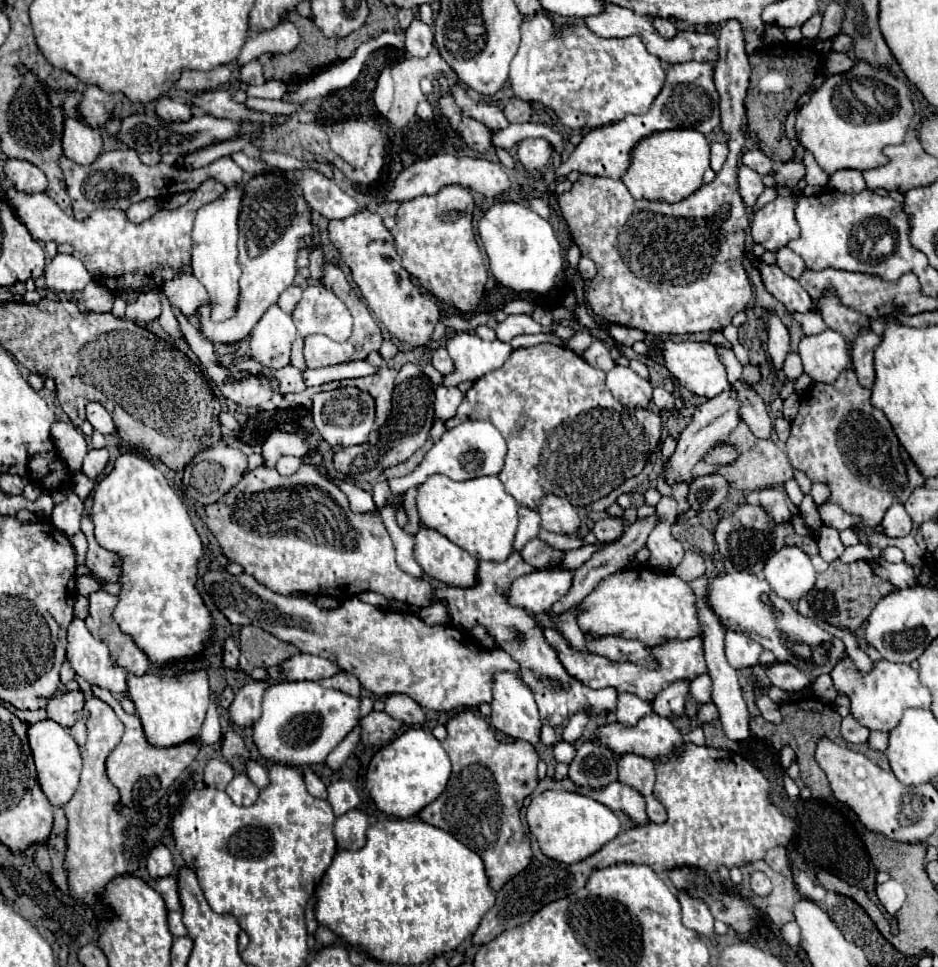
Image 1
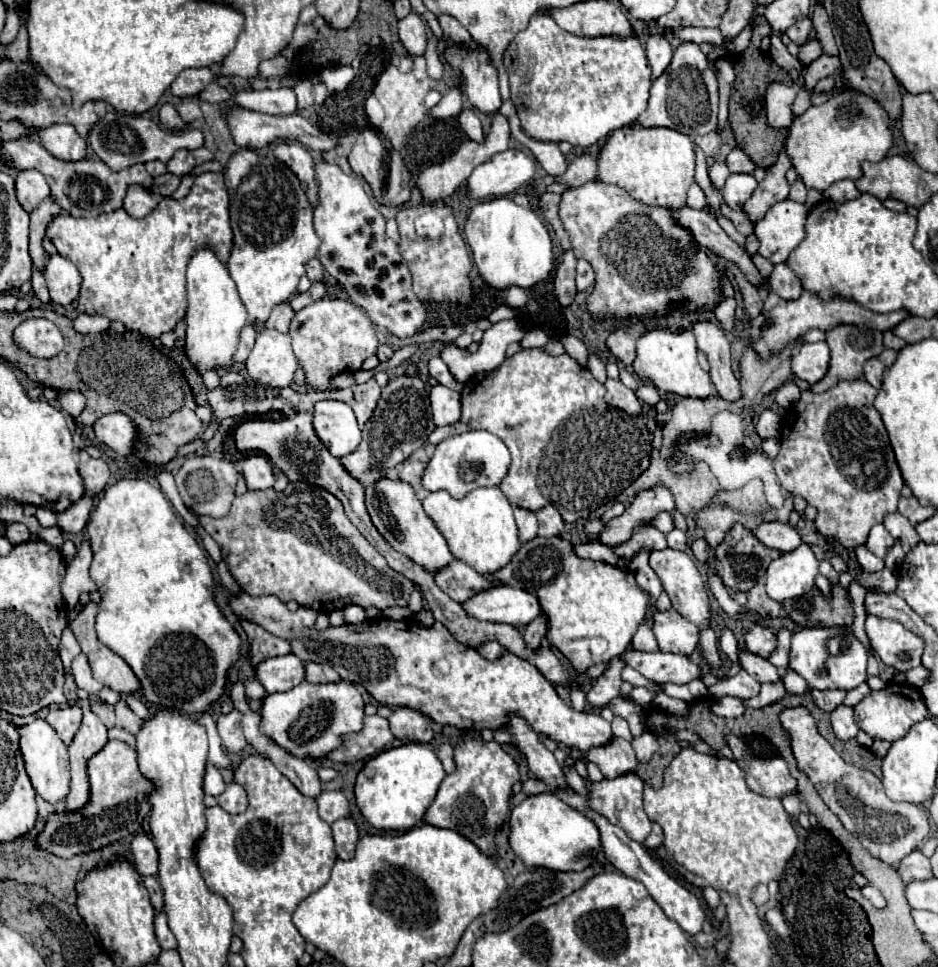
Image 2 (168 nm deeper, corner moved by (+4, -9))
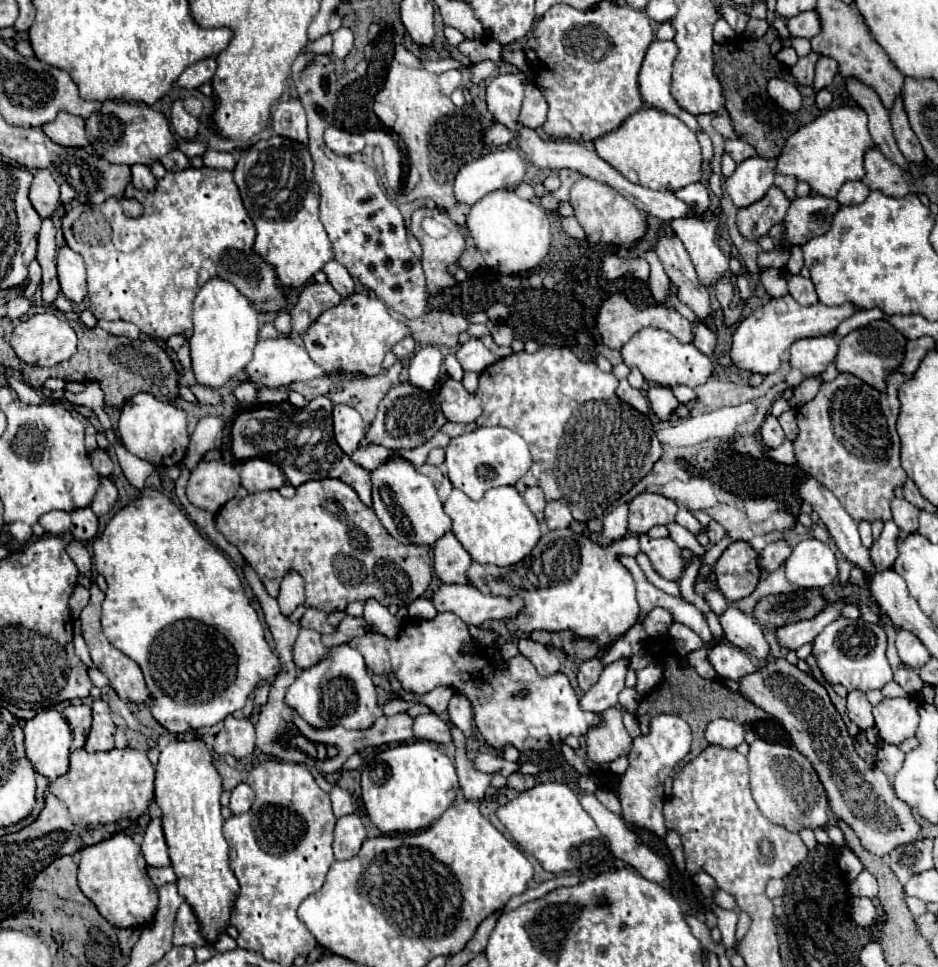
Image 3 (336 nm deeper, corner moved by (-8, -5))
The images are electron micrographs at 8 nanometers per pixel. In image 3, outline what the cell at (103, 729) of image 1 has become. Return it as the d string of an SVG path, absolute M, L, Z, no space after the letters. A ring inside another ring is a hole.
M103 700L93 702L93 728L87 736L85 750L87 752L107 752L113 748L113 736L115 736L115 724L111 718L111 710Z

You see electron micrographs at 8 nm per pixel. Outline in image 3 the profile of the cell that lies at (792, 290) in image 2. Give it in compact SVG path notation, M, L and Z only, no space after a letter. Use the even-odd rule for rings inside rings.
M801 274L789 276L789 294L803 306L817 302L817 292L815 292L813 282L809 278L803 278Z

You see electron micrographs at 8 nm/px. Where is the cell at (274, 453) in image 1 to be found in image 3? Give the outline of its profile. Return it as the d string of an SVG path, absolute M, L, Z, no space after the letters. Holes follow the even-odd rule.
M249 458L241 464L241 484L249 492L273 490L285 484L285 474L281 472L279 466L271 464L269 460Z

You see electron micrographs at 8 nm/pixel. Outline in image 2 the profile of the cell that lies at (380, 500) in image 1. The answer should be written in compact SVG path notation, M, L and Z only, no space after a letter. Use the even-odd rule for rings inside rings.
M381 478L365 488L365 504L371 516L371 522L379 530L379 534L397 550L409 556L413 562L421 564L427 572L437 572L439 568L447 566L453 560L449 546L443 534L437 530L435 522L425 514L421 500L417 498L411 484L403 480L389 480Z

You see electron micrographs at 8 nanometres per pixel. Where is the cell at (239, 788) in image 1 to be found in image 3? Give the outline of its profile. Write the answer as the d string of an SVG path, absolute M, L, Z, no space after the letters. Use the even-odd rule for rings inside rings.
M237 784L231 792L231 804L229 804L229 810L233 814L243 814L251 808L255 800L255 792L247 786L247 784Z

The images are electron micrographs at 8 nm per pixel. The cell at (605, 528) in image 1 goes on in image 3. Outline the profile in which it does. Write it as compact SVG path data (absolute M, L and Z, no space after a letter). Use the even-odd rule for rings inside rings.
M641 492L629 502L629 534L647 534L653 526L671 524L677 514L677 504L657 492Z

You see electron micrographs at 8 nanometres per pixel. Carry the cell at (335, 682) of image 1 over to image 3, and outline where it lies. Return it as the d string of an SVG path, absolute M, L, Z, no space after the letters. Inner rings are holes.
M303 628L293 646L293 660L297 668L307 670L317 662L321 662L323 658L327 658L327 654L329 654L329 648L321 644L321 634L315 630Z

